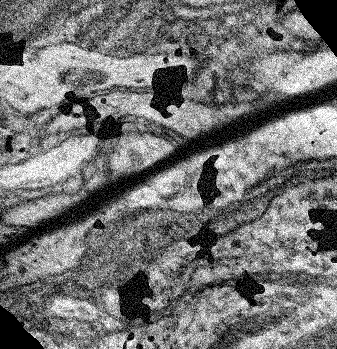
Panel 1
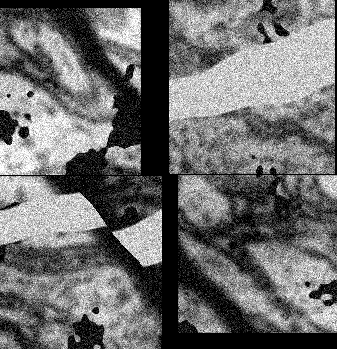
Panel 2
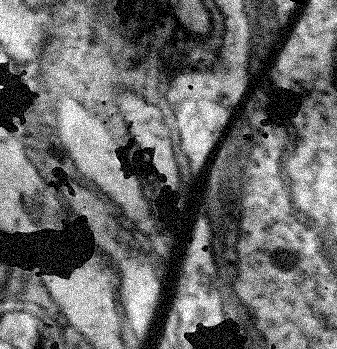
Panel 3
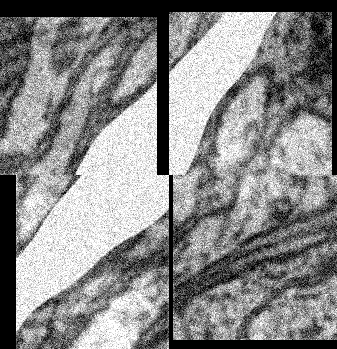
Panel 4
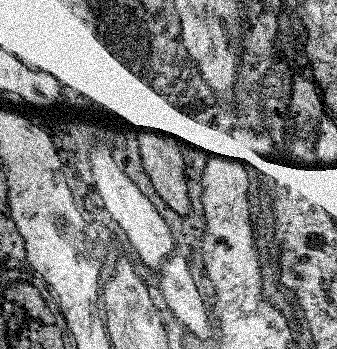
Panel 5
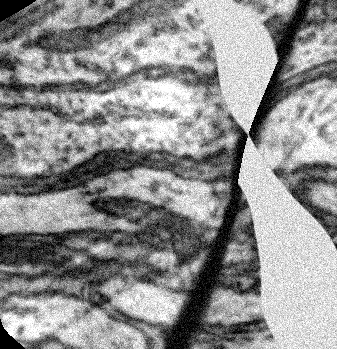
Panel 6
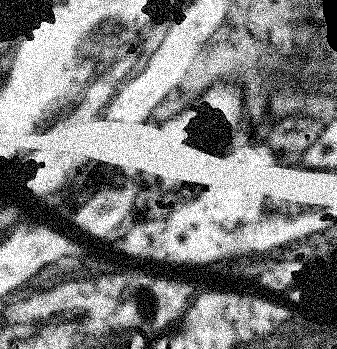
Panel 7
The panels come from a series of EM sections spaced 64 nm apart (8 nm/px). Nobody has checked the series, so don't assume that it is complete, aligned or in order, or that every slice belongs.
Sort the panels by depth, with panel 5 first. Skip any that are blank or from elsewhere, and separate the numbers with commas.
5, 7, 3, 4, 1, 2, 6

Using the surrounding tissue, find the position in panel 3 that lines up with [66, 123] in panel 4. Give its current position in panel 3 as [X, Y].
[108, 247]

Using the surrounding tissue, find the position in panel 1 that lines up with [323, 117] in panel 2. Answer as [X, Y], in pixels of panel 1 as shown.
[188, 273]

